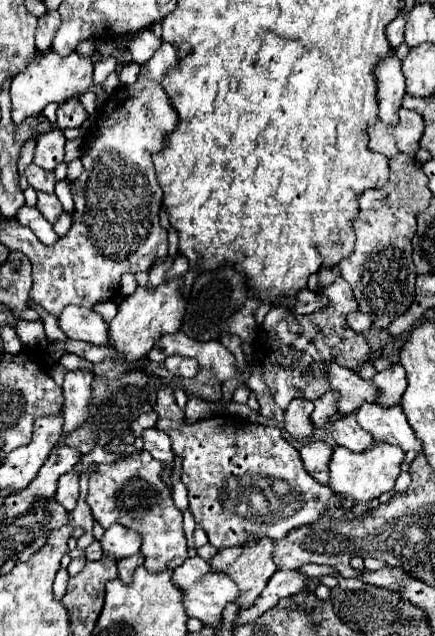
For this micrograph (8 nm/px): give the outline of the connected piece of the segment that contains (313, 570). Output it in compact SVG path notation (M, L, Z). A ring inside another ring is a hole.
M307 564L307 566L301 566L299 572L305 574L307 578L309 578L309 576L311 576L311 578L313 578L313 576L327 576L327 574L337 576L337 572L335 572L333 568L325 568L325 566L319 566L319 564Z

